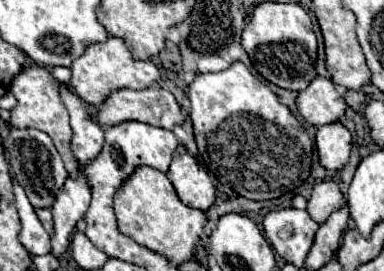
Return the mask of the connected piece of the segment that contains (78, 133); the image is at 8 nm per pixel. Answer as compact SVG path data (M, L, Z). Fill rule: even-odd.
M67 94L65 106L67 106L69 116L71 116L75 158L81 164L85 164L101 152L101 148L103 148L103 128L97 122L93 122L87 112L83 112L83 102L77 96Z

